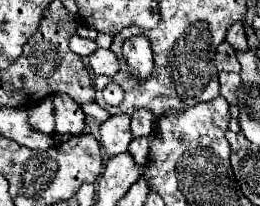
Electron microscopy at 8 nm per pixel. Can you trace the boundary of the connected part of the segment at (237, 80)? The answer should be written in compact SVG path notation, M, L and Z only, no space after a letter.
M220 72L220 94L230 102L230 112L232 118L238 118L238 104L236 104L236 96L238 96L238 88L242 86L242 76L236 72Z

